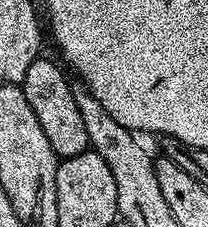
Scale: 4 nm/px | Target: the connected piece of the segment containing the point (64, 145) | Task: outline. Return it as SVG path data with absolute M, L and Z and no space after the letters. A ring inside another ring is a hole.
M42 54L35 62L31 62L27 74L23 74L20 86L23 94L27 94L27 103L31 105L31 111L35 113L35 119L39 121L43 135L46 136L47 142L51 142L51 150L55 150L55 154L61 160L75 158L75 154L90 151L87 130L79 114L79 106L75 106L74 85L69 84L70 77L66 69L56 59L48 60L47 56Z

